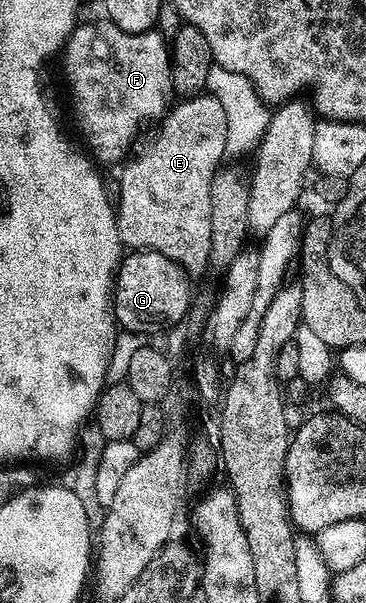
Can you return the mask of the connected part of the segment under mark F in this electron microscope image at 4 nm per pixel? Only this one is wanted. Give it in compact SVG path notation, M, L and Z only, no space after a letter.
M105 24L98 30L98 46L110 54L98 54L94 58L94 30L90 26L79 25L70 33L66 41L66 74L74 78L74 87L70 90L70 98L74 101L74 114L78 117L78 126L90 145L89 153L102 162L121 163L127 157L126 149L130 141L138 134L142 122L161 119L167 113L172 99L171 47L167 39L157 29L145 30L139 34L124 32L119 26Z

